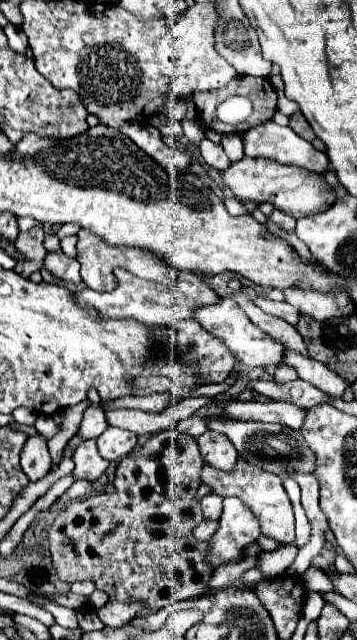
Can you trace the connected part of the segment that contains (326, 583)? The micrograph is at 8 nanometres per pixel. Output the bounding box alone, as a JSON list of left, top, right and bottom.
[301,567,331,593]

